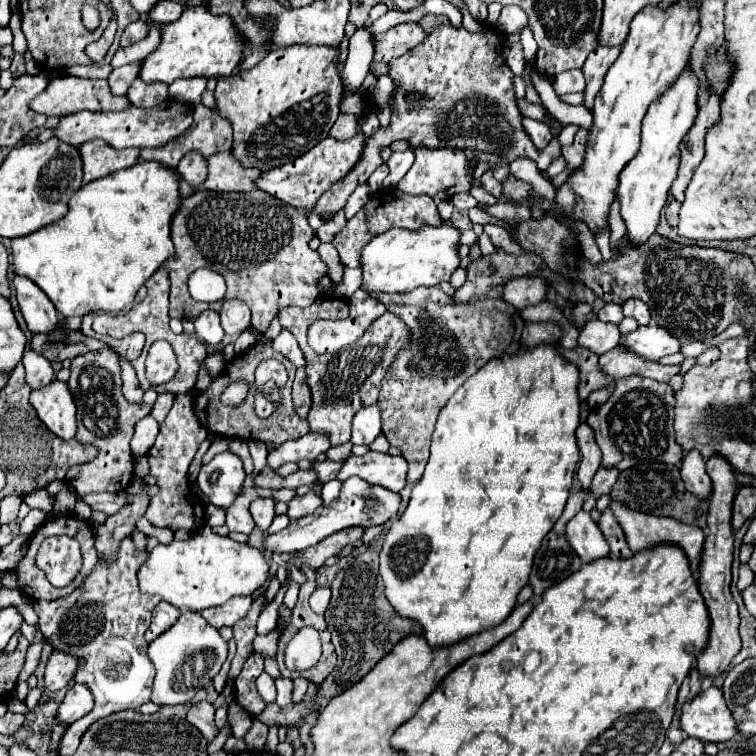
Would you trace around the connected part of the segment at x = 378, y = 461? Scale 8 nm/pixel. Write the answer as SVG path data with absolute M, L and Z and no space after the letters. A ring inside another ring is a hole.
M367 451L365 455L357 457L357 455L349 455L339 473L337 479L345 481L349 477L361 477L363 481L371 483L371 485L381 485L389 491L399 493L405 487L405 477L407 477L407 461L397 455L387 455L387 453L375 453L375 451Z

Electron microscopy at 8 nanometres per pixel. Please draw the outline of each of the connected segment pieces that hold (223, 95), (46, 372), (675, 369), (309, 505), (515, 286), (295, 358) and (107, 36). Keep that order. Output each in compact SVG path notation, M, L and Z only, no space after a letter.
M291 45L283 49L271 51L265 59L261 59L253 69L235 73L229 77L221 77L215 89L215 111L227 119L233 127L233 145L231 155L243 163L243 167L269 171L287 159L295 159L307 153L315 143L323 141L329 135L329 129L337 121L339 103L341 103L341 79L337 75L337 59L339 49L331 47L305 47Z
M25 351L23 367L25 367L25 381L31 389L41 389L53 381L52 365L36 351Z
M615 347L609 353L599 357L599 367L605 377L621 379L629 375L649 377L655 381L669 381L673 375L679 373L679 365L661 365L647 359L641 359L623 347Z
M309 491L307 495L295 497L295 499L289 503L289 513L287 513L287 515L289 515L291 521L293 521L293 519L301 519L301 517L313 513L317 507L321 507L321 503L323 503L323 499L321 499L317 493Z
M517 277L505 283L501 299L521 311L527 305L541 303L545 299L545 289L547 283L541 277Z
M283 329L283 331L273 339L273 347L275 347L285 359L289 359L295 367L305 367L303 351L299 349L297 339L291 335L291 331Z
M111 21L111 23L109 23L109 27L105 29L103 37L101 37L99 41L95 41L95 43L91 43L91 45L87 47L87 55L89 55L93 61L101 61L101 59L105 57L105 53L107 53L107 49L109 49L109 45L113 43L115 29L117 29L117 23L115 23L115 21Z

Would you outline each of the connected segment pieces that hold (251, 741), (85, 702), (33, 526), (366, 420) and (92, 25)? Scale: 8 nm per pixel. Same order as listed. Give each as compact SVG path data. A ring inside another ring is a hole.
M253 721L251 729L243 737L243 741L247 745L247 751L263 751L265 739L267 739L267 727L261 721Z
M77 683L67 691L61 705L55 711L55 717L59 723L64 723L68 727L77 719L81 719L85 711L89 713L91 707L93 707L93 695L85 685Z
M31 509L29 515L21 521L19 535L27 535L27 533L31 533L31 531L37 531L39 525L45 521L45 517L47 517L45 511L41 511L41 509Z
M367 405L355 413L351 443L353 445L371 445L373 439L381 433L381 411L379 405Z
M83 5L83 25L87 31L94 31L100 24L100 16L92 5Z

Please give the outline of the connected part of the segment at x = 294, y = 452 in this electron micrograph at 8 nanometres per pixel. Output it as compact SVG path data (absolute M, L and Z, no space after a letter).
M311 431L295 441L283 443L277 451L269 453L267 463L269 463L269 467L277 469L281 463L289 463L289 461L293 461L293 463L303 461L303 459L313 461L315 455L325 453L329 447L331 447L331 443L329 443L327 435L323 435L319 431Z

